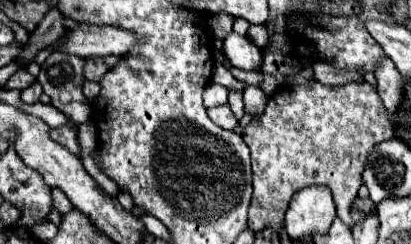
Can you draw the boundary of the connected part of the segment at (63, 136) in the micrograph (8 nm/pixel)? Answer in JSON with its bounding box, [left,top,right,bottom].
[49,127,81,159]

